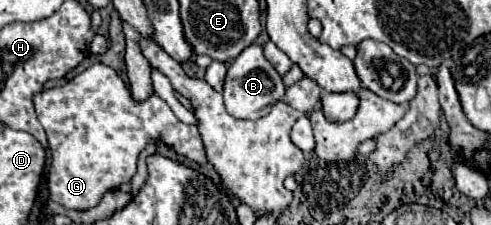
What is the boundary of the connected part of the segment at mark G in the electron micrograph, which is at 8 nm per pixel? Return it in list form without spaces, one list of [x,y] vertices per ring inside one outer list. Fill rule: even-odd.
[[[103,63],[91,65],[63,87],[39,91],[33,105],[51,149],[49,199],[67,209],[95,207],[105,191],[115,191],[119,185],[129,183],[137,171],[137,157],[149,143],[161,141],[181,157],[199,165],[207,163],[197,125],[181,123],[155,93],[145,101],[135,101],[117,71]]]

